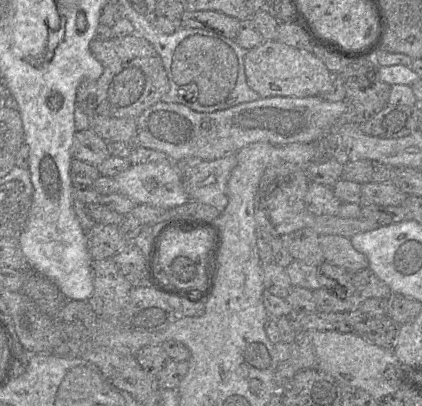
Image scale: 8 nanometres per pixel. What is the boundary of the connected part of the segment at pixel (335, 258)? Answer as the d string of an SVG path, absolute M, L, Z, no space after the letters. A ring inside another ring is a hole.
M320 235L320 248L325 262L343 268L348 272L356 272L368 268L367 258L351 244L350 238L339 235Z

